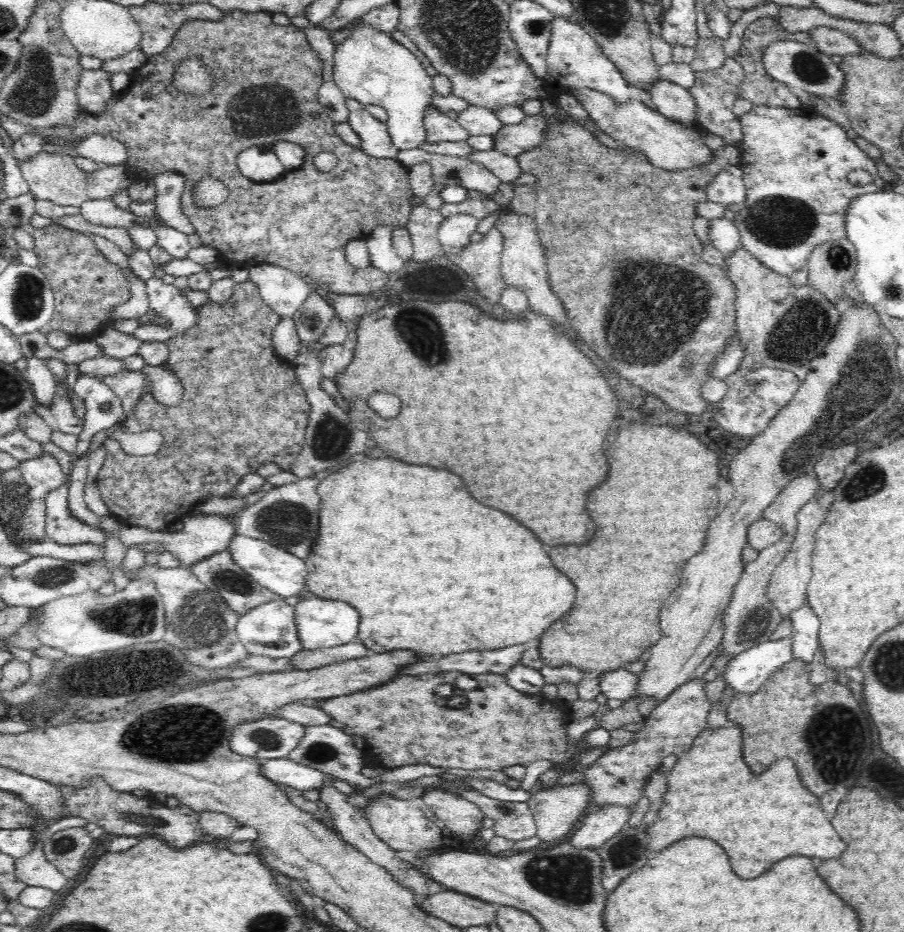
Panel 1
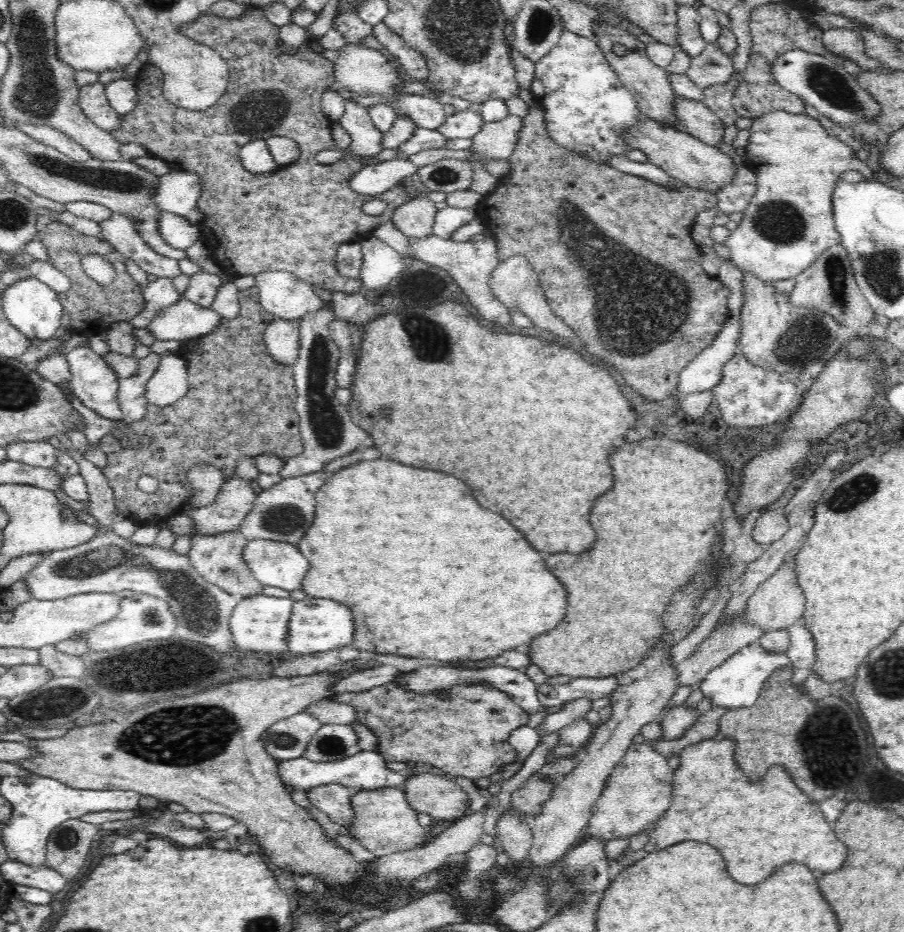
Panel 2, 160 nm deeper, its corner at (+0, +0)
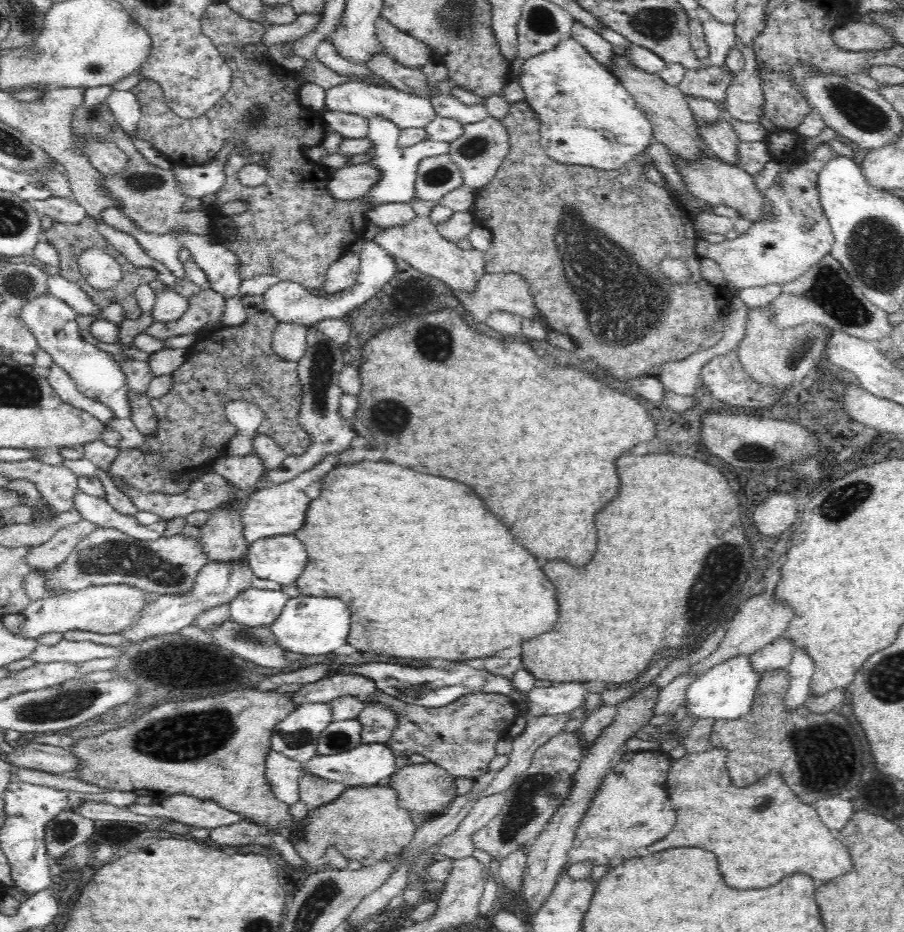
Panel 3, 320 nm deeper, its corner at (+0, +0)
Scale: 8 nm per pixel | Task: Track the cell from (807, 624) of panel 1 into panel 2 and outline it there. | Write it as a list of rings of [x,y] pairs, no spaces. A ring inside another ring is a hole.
[[[803,621],[796,622],[787,628],[791,638],[786,652],[793,670],[791,685],[800,686],[812,674],[816,662],[816,645],[812,633],[805,627]]]

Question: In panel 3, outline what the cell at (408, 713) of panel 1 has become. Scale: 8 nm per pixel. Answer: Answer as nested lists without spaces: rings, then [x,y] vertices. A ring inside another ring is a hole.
[[[379,690],[371,694],[370,698],[363,699],[364,702],[378,701],[390,709],[396,711],[398,715],[398,726],[394,728],[390,740],[386,742],[392,749],[392,753],[398,756],[410,756],[411,754],[422,754],[430,762],[437,764],[448,771],[452,776],[477,779],[487,773],[494,765],[500,762],[496,754],[496,742],[507,737],[507,731],[514,724],[516,717],[519,716],[519,708],[510,696],[498,693],[476,692],[460,696],[458,700],[440,706],[438,708],[426,708],[416,704],[408,704],[403,700],[398,700],[393,696],[388,696]]]

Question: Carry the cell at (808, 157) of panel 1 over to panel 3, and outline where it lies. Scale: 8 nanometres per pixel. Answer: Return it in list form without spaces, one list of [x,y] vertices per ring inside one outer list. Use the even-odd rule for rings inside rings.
[[[771,130],[764,140],[768,154],[778,161],[792,159],[792,168],[782,170],[776,182],[764,193],[766,208],[762,220],[754,222],[744,234],[731,241],[710,244],[706,239],[697,240],[696,254],[702,259],[712,259],[722,267],[725,287],[731,293],[768,284],[792,282],[831,252],[835,238],[820,202],[817,180],[826,163],[838,153],[823,142],[806,158],[806,139],[793,130]]]

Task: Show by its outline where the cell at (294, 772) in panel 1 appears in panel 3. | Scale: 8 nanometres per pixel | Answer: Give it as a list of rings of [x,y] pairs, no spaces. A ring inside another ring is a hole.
[[[371,742],[362,743],[360,746],[342,751],[341,753],[329,755],[316,755],[306,764],[302,764],[302,769],[308,773],[320,776],[326,780],[351,786],[374,786],[386,783],[389,776],[396,771],[396,755],[386,743]]]

